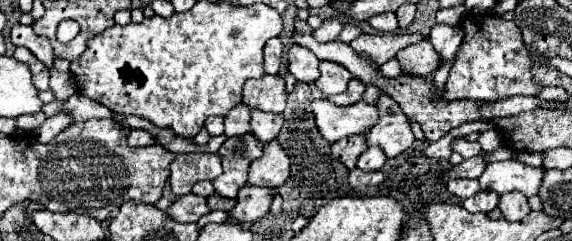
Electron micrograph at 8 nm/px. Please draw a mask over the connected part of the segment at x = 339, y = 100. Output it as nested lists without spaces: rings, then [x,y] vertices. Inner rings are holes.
[[[352,78],[346,92],[336,94],[336,96],[328,96],[328,100],[332,104],[336,104],[336,106],[352,106],[352,104],[356,104],[356,102],[362,100],[364,90],[366,90],[366,86],[362,82],[358,82],[358,78]]]

